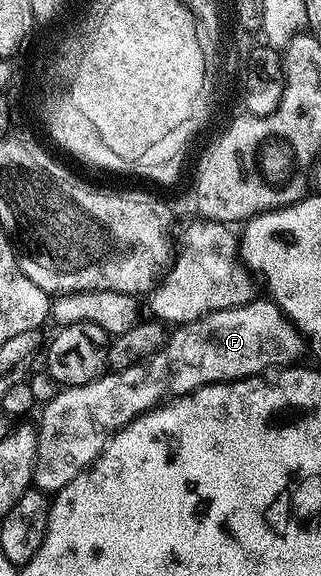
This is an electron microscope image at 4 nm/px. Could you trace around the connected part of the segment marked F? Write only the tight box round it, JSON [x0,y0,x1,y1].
[34,299,305,494]

